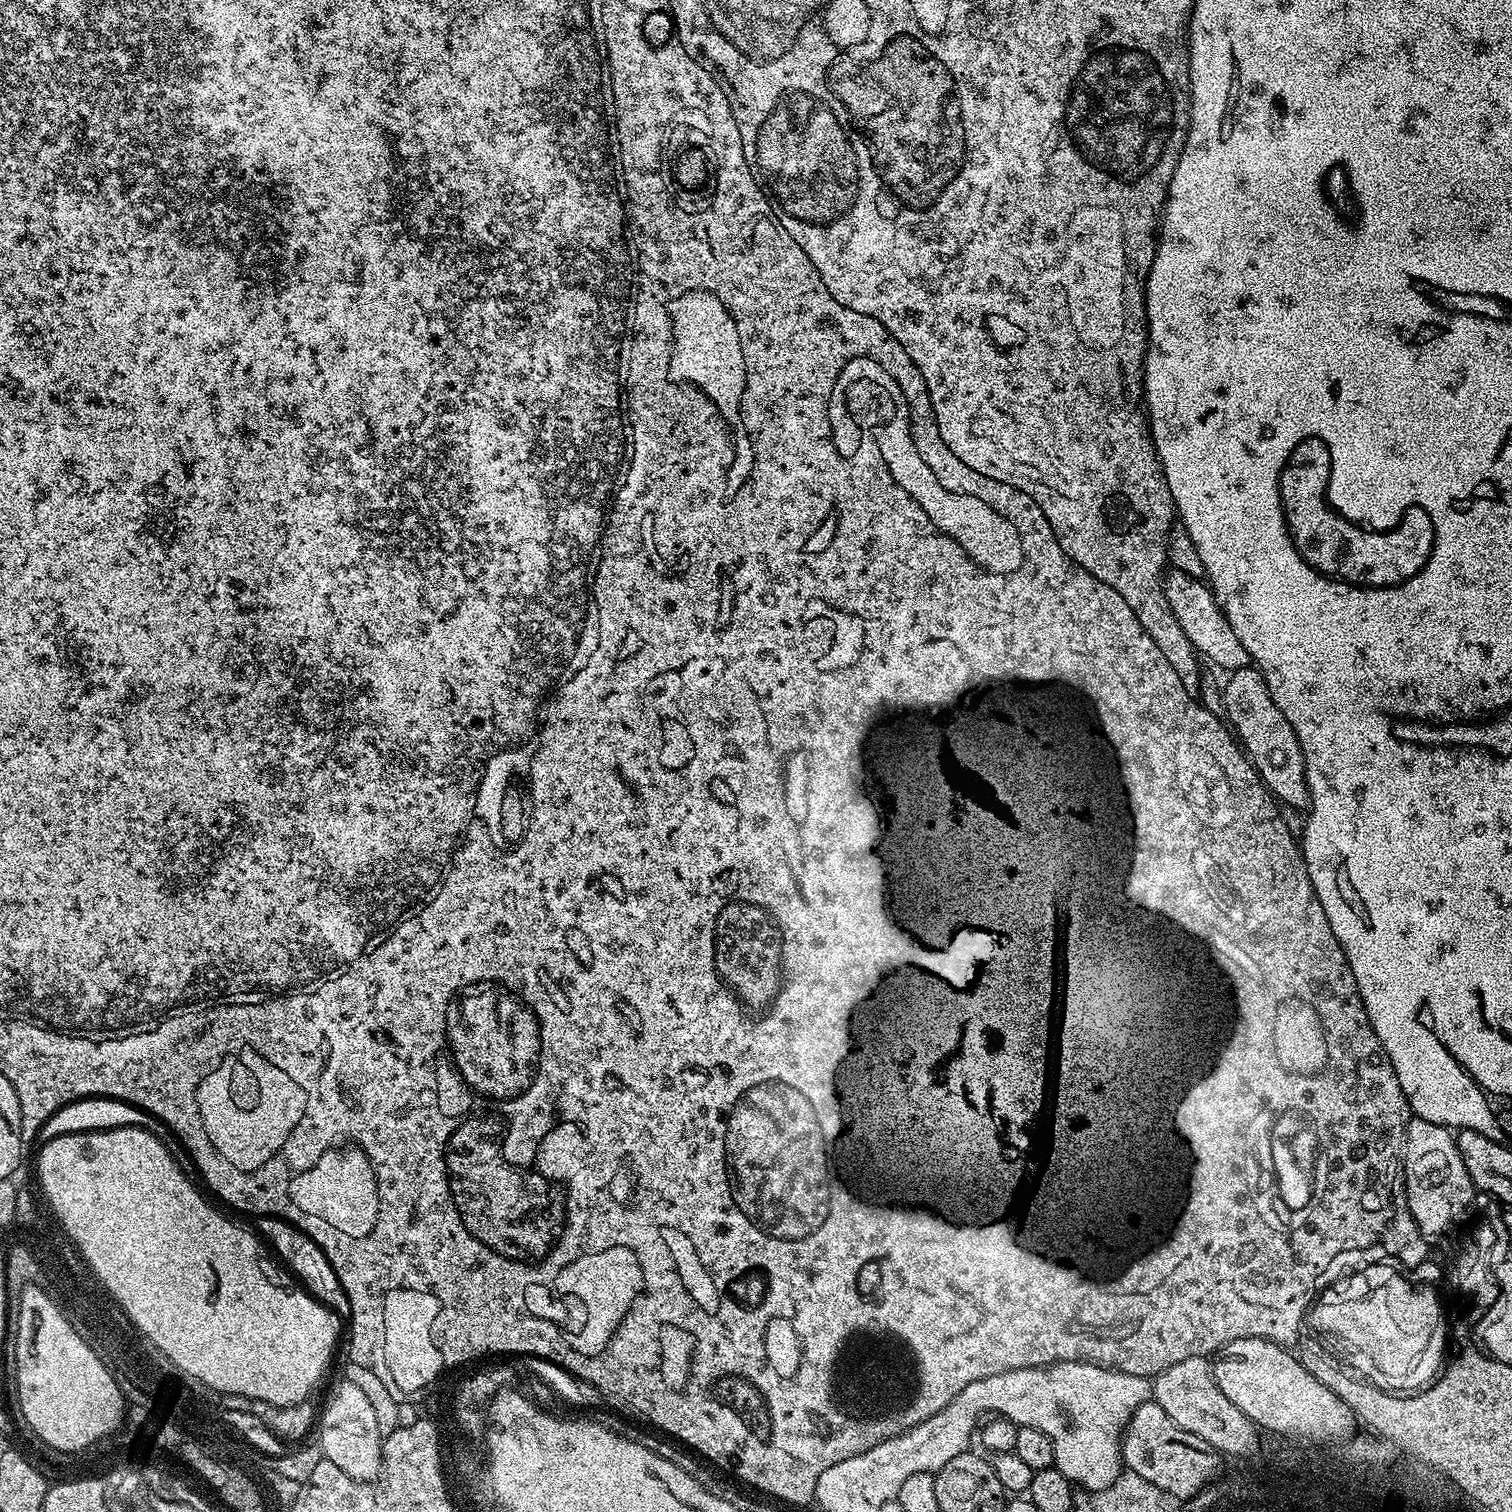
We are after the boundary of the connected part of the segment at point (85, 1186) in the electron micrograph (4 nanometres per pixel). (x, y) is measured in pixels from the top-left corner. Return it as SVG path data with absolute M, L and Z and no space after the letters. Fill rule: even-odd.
M127 1127L104 1131L70 1133L60 1136L39 1149L40 1161L36 1164L39 1186L48 1189L57 1212L64 1217L64 1223L71 1229L72 1236L79 1240L80 1247L87 1252L88 1259L95 1265L100 1276L111 1285L112 1292L127 1305L128 1312L135 1316L139 1324L152 1336L176 1363L183 1365L196 1376L203 1377L210 1384L232 1392L244 1392L246 1398L270 1402L274 1406L290 1406L309 1399L320 1380L320 1375L332 1360L336 1339L340 1336L341 1321L325 1304L319 1304L269 1253L255 1231L243 1228L232 1220L227 1220L216 1208L211 1208L200 1197L200 1192L187 1180L185 1169L177 1164L177 1157L168 1153L168 1148L147 1127Z

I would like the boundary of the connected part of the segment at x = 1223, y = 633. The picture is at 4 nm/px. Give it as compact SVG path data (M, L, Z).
M1169 571L1164 578L1164 597L1174 614L1176 624L1182 626L1182 634L1201 657L1204 656L1212 664L1225 668L1225 673L1231 674L1238 668L1249 667L1250 661L1246 654L1246 646L1234 635L1230 622L1224 611L1220 609L1213 596L1211 588L1203 579L1195 580L1184 572Z

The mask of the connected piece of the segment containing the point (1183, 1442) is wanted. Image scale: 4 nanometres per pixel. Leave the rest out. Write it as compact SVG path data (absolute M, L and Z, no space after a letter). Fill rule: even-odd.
M1155 1399L1147 1400L1128 1420L1120 1441L1122 1464L1125 1469L1138 1474L1146 1481L1158 1486L1168 1498L1177 1496L1187 1502L1208 1484L1221 1475L1221 1453L1212 1448L1198 1434L1190 1434L1175 1424L1156 1404Z

